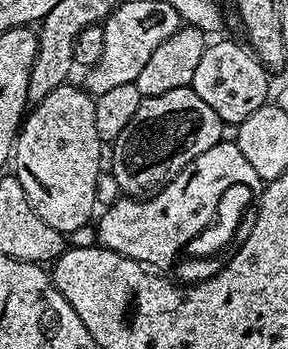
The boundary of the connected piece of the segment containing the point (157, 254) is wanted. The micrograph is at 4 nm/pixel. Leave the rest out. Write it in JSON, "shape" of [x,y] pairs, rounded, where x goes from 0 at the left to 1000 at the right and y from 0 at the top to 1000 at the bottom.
{"shape":[[[757,410],[740,427],[712,427],[698,450],[656,461],[656,473],[538,559],[503,570],[413,564],[358,619],[340,619],[340,693],[479,754],[569,759],[747,628],[757,576],[795,530],[861,527],[885,542],[903,524],[878,473],[851,461],[851,438],[837,438],[819,410]]]}

